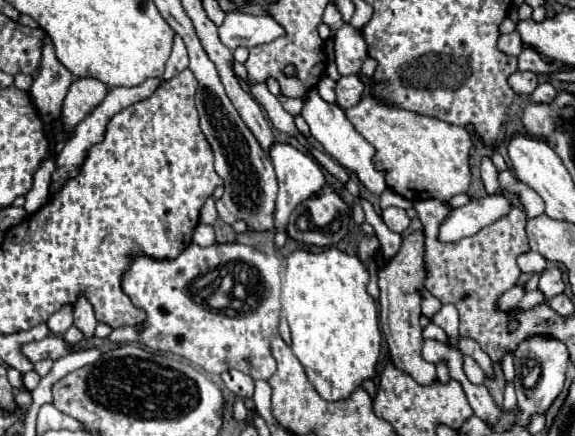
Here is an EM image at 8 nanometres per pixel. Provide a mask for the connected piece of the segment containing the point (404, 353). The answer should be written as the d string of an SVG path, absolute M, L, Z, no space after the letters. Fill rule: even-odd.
M416 231L404 237L400 251L396 253L396 257L384 267L384 271L378 273L378 285L380 285L380 321L382 321L382 331L386 335L388 347L390 347L390 355L394 365L408 373L416 383L420 385L432 385L436 381L436 365L428 363L422 359L420 351L422 351L422 327L420 327L420 295L418 291L424 287L424 233Z

